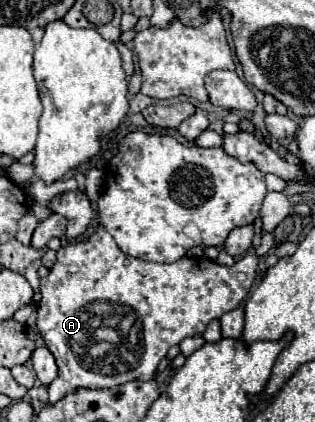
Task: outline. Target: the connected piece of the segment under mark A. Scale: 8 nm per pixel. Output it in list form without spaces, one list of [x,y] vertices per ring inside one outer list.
[[[100,226],[86,242],[74,242],[58,250],[58,260],[40,282],[36,328],[58,364],[58,378],[48,386],[50,404],[78,388],[114,388],[132,380],[152,380],[158,362],[170,346],[188,336],[202,336],[212,320],[234,310],[248,294],[256,276],[258,258],[246,254],[234,266],[220,266],[208,258],[180,258],[172,264],[156,264],[124,254],[114,238]]]

